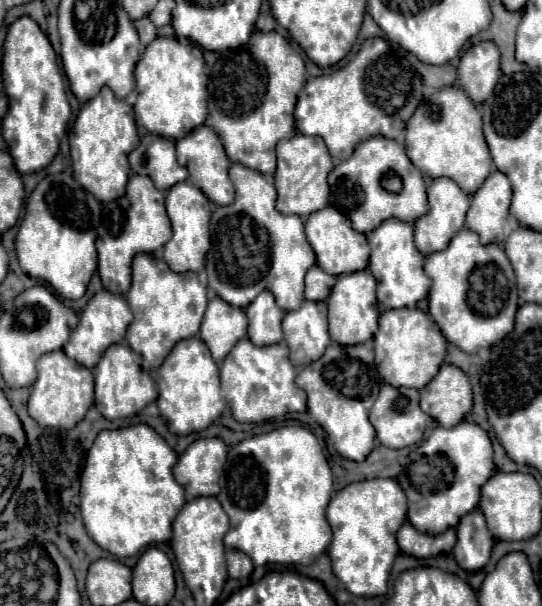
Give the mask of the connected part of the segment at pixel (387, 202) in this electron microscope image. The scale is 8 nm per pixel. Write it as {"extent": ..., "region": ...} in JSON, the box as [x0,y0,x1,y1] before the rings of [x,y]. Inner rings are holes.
{"extent":[329,136,427,232],"region":[[[373,136],[361,142],[349,160],[343,160],[329,174],[329,204],[343,212],[357,232],[371,232],[383,220],[397,218],[415,222],[427,212],[427,194],[423,174],[411,164],[405,146],[397,140]]]}

